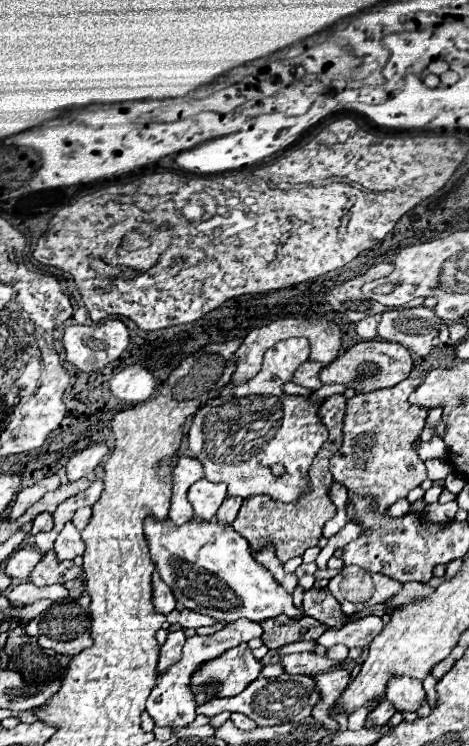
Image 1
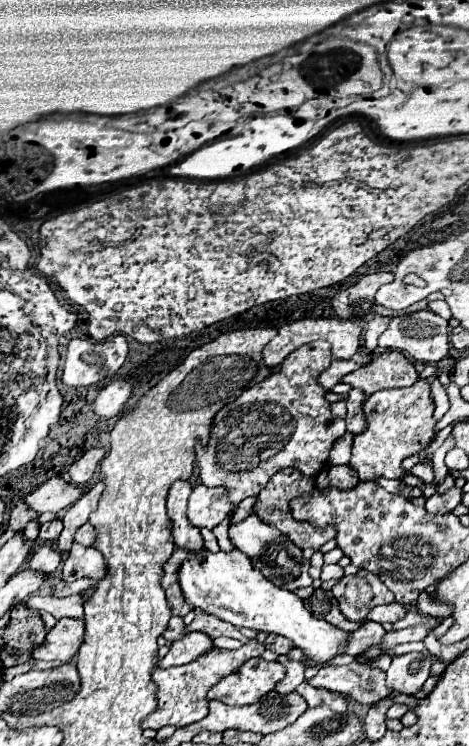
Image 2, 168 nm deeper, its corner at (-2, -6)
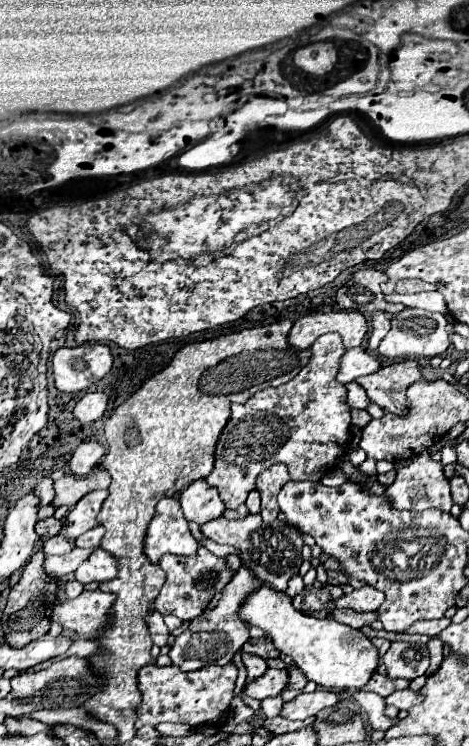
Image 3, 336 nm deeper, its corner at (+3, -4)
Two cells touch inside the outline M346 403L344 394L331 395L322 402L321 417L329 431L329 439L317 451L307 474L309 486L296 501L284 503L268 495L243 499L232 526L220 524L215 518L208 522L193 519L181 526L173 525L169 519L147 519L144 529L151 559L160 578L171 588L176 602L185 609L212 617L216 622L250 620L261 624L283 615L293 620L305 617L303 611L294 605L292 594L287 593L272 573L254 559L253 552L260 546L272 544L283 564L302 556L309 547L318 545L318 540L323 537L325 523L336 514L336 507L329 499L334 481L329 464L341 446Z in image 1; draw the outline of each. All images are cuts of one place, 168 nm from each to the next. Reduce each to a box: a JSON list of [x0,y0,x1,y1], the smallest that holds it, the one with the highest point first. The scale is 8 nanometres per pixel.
[[231,394,347,564],[144,518,305,623]]

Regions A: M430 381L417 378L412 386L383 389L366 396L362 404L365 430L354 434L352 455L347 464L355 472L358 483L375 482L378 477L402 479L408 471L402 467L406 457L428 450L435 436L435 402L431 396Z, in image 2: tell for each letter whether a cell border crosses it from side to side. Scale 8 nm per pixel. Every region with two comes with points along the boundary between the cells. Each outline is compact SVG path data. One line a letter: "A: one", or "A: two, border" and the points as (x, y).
A: one

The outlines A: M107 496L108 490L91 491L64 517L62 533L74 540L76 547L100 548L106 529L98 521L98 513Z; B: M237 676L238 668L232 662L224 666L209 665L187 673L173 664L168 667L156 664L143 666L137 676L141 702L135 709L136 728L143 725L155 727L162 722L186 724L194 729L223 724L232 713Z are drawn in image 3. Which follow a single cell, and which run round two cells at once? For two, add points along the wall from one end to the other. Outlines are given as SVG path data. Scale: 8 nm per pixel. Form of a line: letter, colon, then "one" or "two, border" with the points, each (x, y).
A: two, border (100, 524), (89, 528), (73, 539)
B: one

